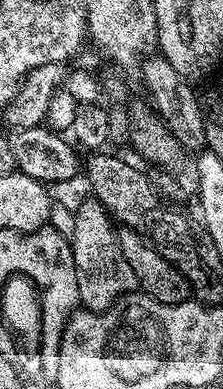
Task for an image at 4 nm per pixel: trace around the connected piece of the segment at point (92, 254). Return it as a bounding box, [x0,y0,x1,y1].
[72,197,137,312]

